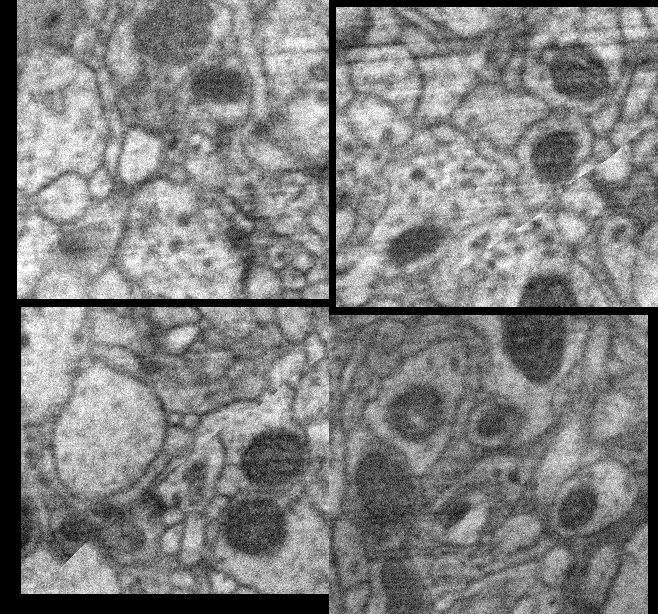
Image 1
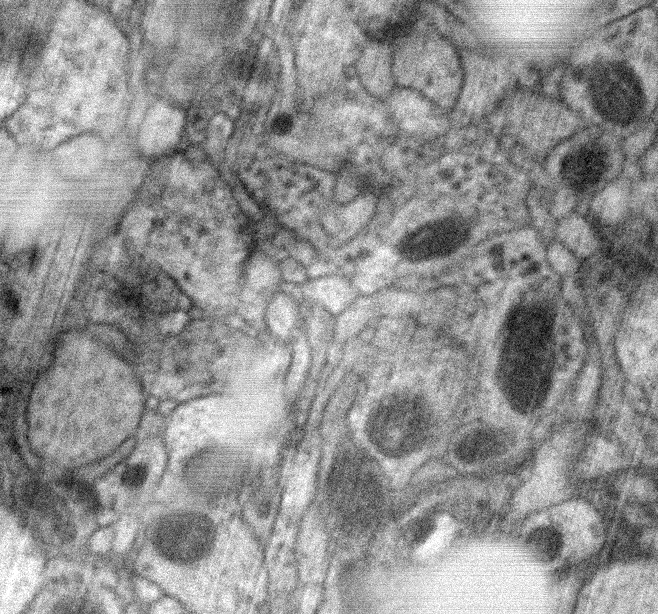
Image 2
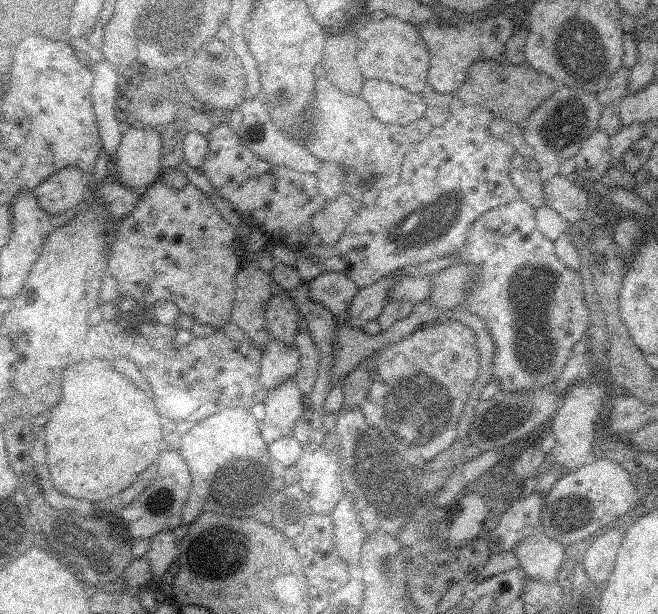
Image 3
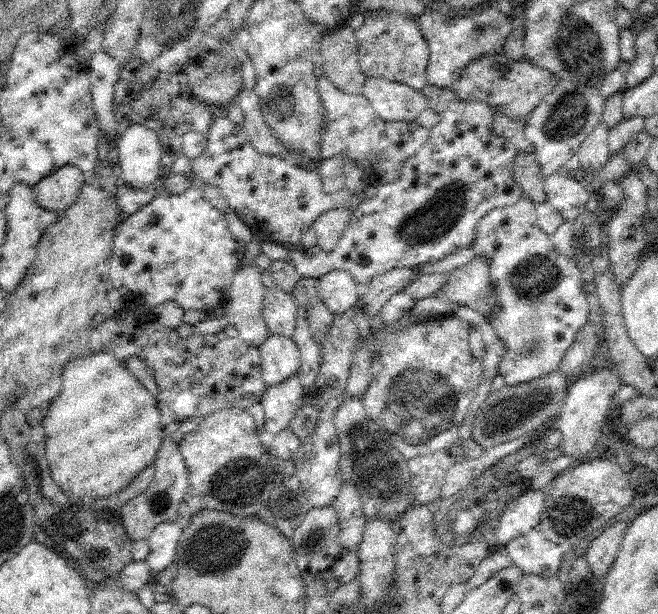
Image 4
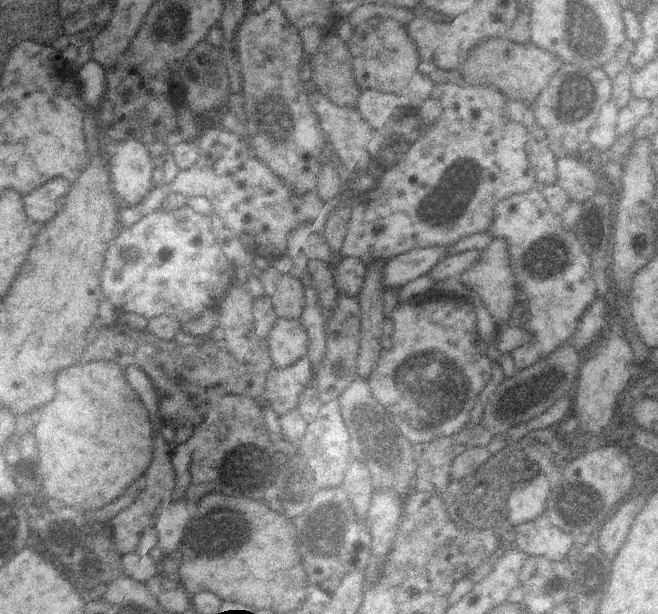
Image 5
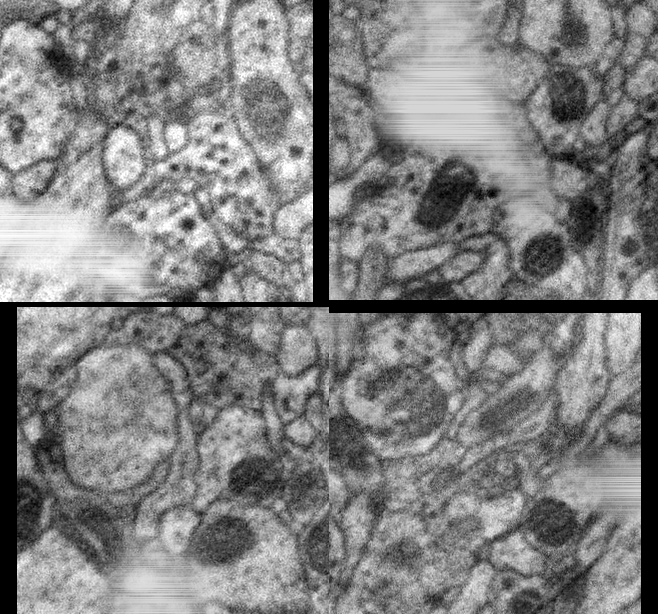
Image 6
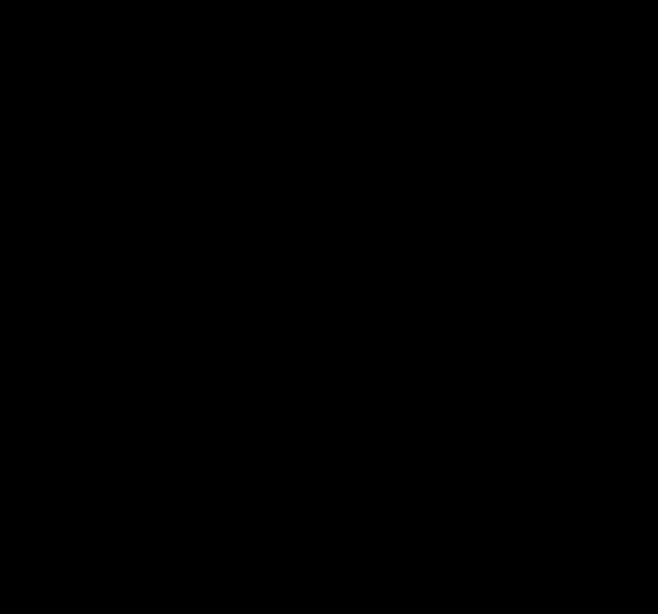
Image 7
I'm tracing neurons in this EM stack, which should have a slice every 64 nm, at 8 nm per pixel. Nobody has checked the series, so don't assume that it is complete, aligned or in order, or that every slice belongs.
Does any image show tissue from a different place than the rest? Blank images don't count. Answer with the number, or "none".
none

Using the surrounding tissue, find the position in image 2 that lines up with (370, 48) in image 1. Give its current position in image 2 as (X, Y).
(416, 41)

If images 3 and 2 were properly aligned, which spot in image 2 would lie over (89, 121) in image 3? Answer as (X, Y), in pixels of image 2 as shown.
(118, 88)

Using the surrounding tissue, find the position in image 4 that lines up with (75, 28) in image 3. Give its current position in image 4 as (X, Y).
(75, 28)

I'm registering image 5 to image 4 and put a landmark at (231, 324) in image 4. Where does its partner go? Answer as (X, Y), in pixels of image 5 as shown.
(223, 337)

